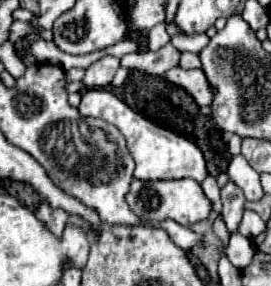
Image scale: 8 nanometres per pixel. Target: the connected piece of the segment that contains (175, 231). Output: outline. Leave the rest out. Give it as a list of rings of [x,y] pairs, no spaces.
[[[164,220],[164,222],[160,222],[160,228],[164,228],[166,232],[168,232],[168,236],[170,236],[170,240],[176,244],[176,246],[180,246],[180,248],[192,248],[196,242],[198,242],[198,236],[190,230],[190,228],[186,228],[186,226],[180,226],[178,222],[174,222],[174,220]]]

